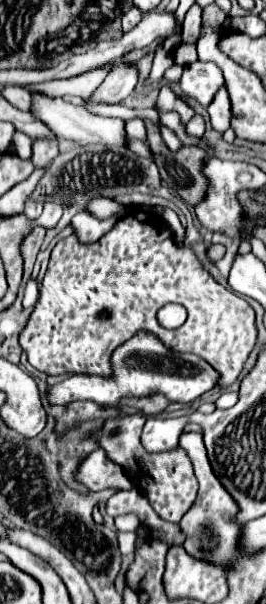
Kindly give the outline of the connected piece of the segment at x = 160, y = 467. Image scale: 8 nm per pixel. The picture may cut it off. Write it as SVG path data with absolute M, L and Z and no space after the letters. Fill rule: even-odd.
M139 411L135 415L125 415L125 417L117 417L117 419L107 419L103 423L103 427L95 433L97 445L105 451L107 459L117 463L123 471L129 473L129 477L133 479L133 483L147 495L151 507L155 509L155 513L169 521L169 523L179 523L181 517L187 513L187 509L193 505L195 495L197 495L197 479L193 475L193 467L189 463L189 457L185 455L183 447L175 447L171 451L163 451L163 453L147 453L141 445L141 429L147 421L147 413ZM139 473L151 477L155 483L139 483L135 479L139 479Z

